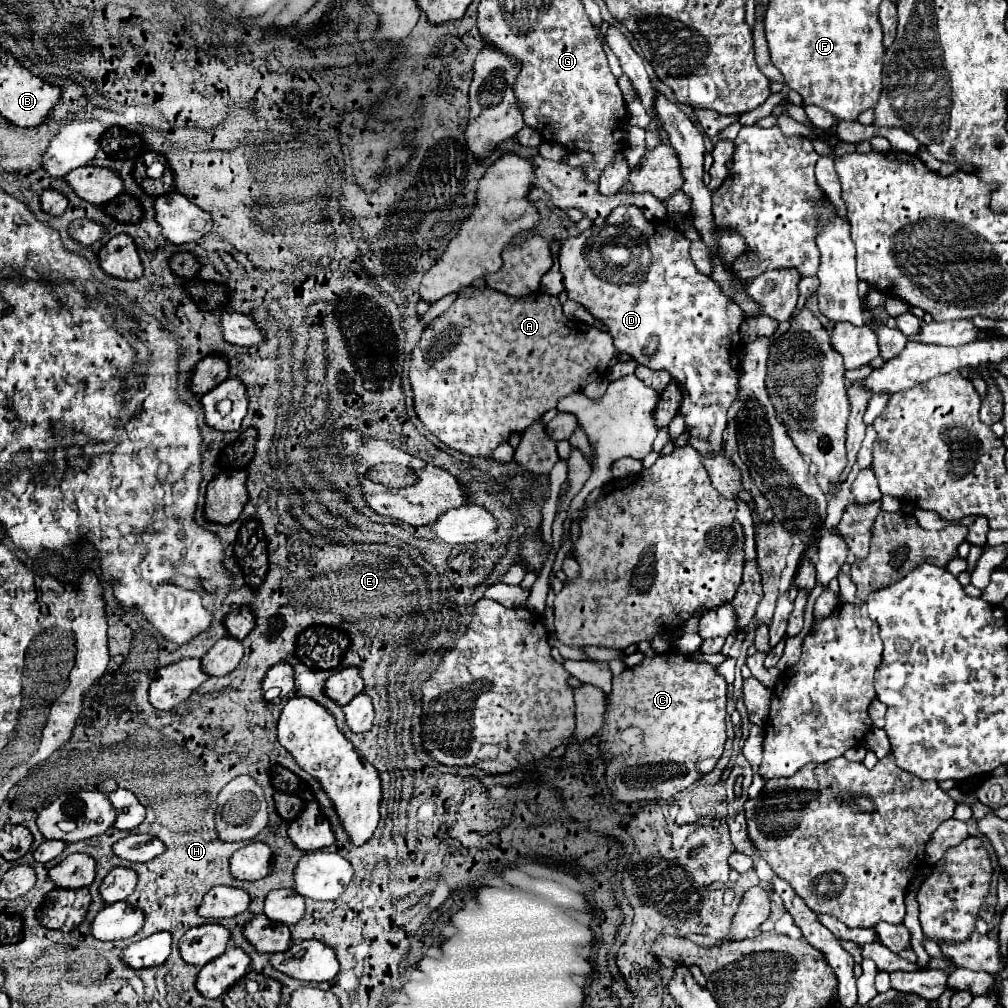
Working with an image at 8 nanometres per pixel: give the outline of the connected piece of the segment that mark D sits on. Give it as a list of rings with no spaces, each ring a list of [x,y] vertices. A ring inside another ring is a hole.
[[[636,205],[616,207],[602,223],[594,223],[592,227],[582,231],[580,235],[568,237],[562,243],[560,253],[558,253],[560,273],[564,275],[564,287],[568,291],[568,297],[572,301],[582,303],[592,313],[594,319],[598,319],[600,323],[604,323],[608,327],[618,353],[630,353],[634,357],[634,361],[640,363],[640,365],[646,365],[646,367],[652,367],[652,369],[666,369],[670,373],[670,377],[678,381],[678,385],[682,387],[682,395],[684,395],[680,411],[686,415],[686,429],[690,431],[690,441],[688,443],[694,445],[700,455],[704,455],[706,451],[718,451],[722,447],[722,433],[724,433],[726,423],[728,423],[728,409],[734,403],[734,399],[738,397],[738,377],[740,377],[740,371],[736,367],[740,363],[740,351],[738,351],[740,349],[740,333],[738,333],[738,327],[746,319],[746,315],[742,315],[742,309],[732,299],[726,297],[726,293],[722,291],[718,281],[714,281],[708,275],[702,275],[696,269],[696,265],[690,257],[692,241],[684,235],[682,229],[678,229],[674,225],[668,225],[668,223],[654,223],[652,233],[654,235],[646,235],[646,217],[642,215],[642,211]]]

